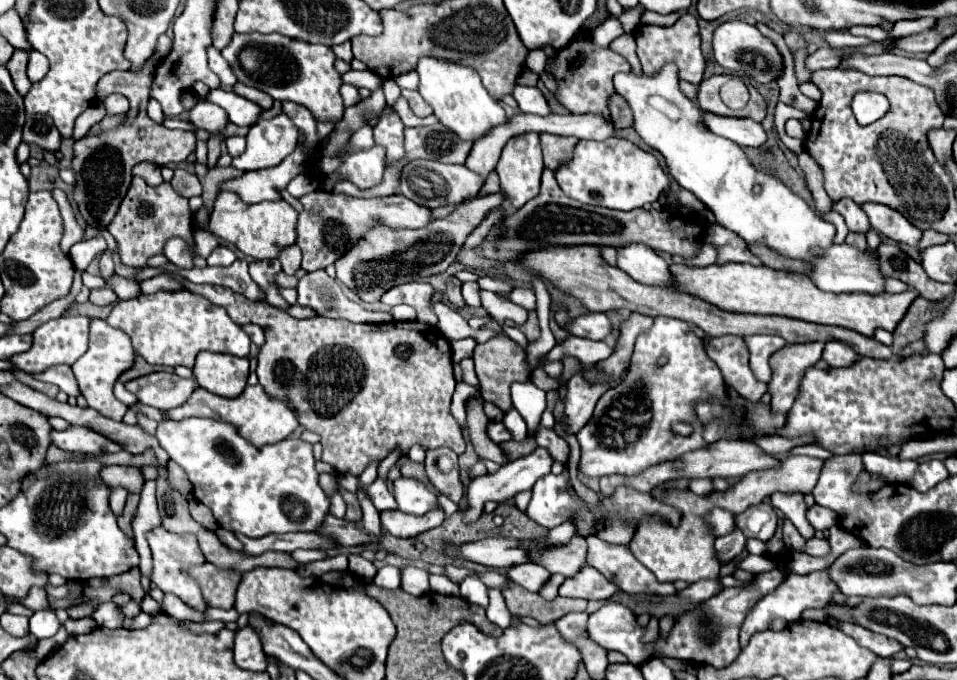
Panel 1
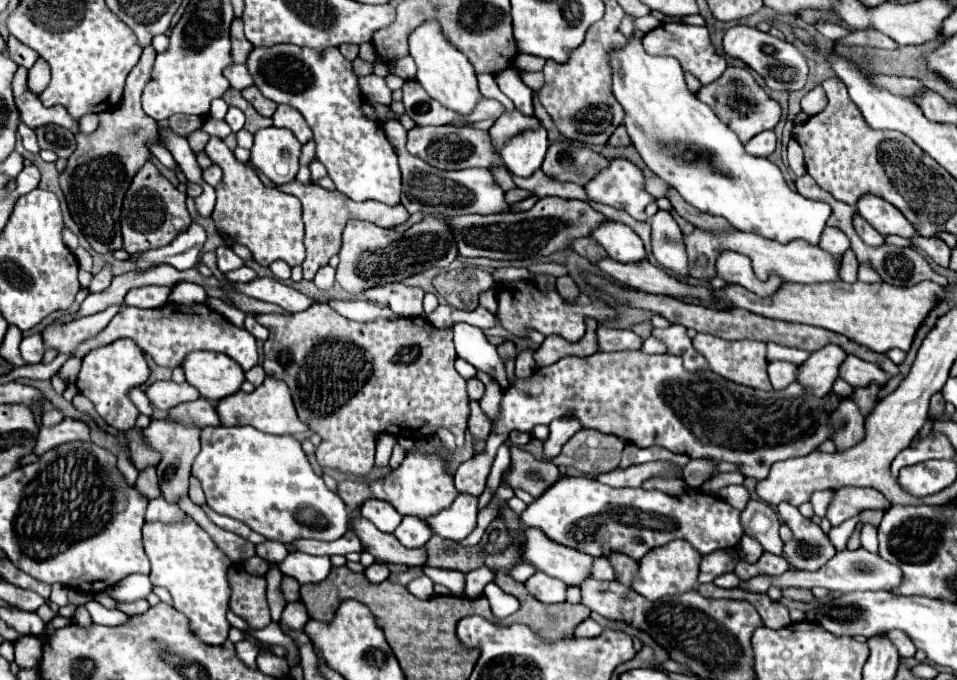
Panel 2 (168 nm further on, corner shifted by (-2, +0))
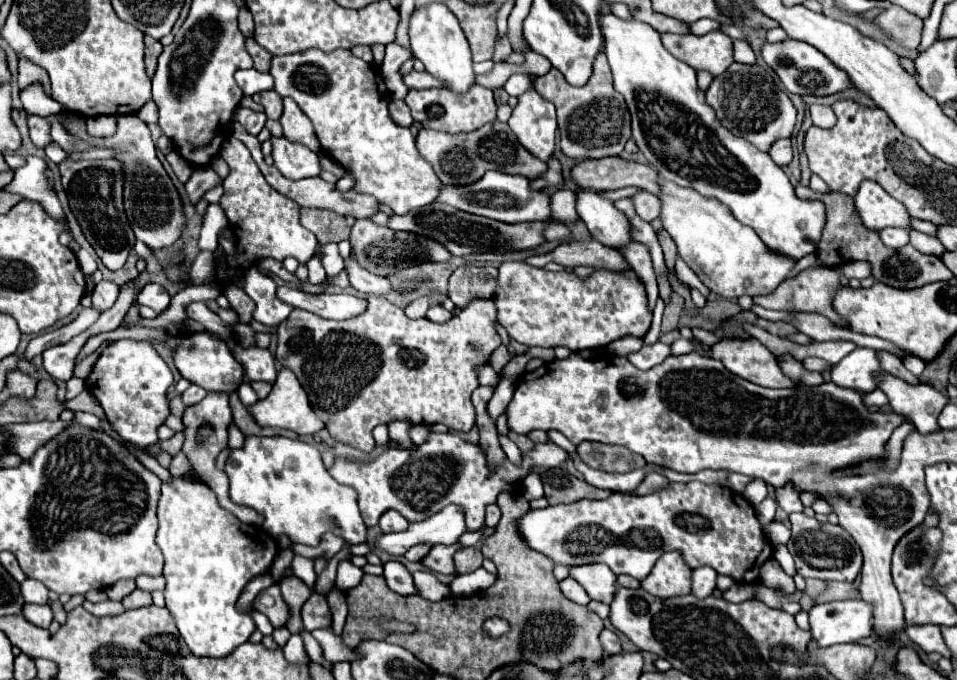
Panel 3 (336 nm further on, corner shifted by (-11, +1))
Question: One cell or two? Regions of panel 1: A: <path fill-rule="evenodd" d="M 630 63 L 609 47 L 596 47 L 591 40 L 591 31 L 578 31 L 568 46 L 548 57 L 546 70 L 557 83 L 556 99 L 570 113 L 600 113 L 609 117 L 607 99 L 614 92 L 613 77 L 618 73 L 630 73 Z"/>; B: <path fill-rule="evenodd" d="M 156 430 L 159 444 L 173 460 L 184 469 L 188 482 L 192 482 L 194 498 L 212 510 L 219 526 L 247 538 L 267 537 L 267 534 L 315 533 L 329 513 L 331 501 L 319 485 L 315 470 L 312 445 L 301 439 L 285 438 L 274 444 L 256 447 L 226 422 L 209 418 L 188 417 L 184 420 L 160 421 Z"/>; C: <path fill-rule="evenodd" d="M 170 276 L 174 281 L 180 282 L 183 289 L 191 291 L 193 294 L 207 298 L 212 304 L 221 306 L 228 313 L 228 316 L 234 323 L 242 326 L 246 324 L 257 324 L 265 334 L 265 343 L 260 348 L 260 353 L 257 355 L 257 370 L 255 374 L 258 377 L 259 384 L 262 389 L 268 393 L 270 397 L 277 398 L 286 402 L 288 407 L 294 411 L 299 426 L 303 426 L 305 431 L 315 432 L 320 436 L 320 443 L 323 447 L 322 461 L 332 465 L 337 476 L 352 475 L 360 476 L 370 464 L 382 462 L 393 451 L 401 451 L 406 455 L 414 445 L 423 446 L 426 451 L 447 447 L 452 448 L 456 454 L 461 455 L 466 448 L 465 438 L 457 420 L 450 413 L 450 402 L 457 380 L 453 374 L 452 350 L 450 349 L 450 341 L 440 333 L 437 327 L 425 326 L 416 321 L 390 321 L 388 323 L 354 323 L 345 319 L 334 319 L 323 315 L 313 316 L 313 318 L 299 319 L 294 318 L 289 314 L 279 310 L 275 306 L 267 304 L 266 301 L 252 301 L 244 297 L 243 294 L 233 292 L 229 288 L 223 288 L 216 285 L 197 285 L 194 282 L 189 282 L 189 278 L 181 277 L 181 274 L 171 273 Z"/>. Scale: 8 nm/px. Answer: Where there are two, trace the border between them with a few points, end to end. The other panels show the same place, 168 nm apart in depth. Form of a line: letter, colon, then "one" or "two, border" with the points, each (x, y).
A: one
B: one
C: one

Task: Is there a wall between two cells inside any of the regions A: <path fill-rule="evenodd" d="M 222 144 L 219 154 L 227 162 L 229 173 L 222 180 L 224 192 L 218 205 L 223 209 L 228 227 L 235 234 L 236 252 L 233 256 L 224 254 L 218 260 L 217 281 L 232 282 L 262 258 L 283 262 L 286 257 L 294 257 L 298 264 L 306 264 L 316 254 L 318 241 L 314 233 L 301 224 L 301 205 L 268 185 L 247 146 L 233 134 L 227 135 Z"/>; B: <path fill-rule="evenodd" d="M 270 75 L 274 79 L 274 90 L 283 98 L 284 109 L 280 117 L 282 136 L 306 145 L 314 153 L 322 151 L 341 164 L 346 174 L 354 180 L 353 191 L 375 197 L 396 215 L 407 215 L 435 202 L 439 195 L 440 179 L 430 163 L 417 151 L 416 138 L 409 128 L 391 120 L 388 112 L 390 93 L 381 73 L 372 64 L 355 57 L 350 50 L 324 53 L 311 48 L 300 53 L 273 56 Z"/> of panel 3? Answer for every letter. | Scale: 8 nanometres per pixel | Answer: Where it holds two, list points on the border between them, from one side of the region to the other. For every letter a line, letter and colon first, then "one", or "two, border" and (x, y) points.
A: one
B: two, border (283, 98), (288, 96), (308, 118), (321, 150)

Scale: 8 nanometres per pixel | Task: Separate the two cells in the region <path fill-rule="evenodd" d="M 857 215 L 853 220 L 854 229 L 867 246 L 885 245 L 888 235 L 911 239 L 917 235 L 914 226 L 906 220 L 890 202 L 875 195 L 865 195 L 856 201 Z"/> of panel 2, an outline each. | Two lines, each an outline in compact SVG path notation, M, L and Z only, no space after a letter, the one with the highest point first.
M865 195L860 197L856 201L855 209L857 215L860 215L884 237L897 235L911 239L917 235L914 226L906 220L900 210L880 196Z
M855 215L853 226L858 236L860 236L860 239L862 239L867 246L878 247L885 245L884 235L878 233L877 230L863 220L860 215Z

